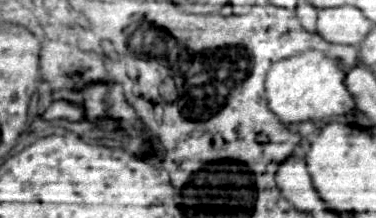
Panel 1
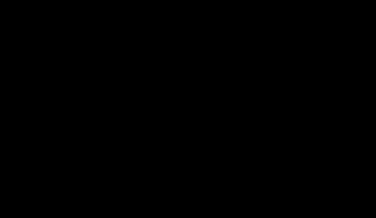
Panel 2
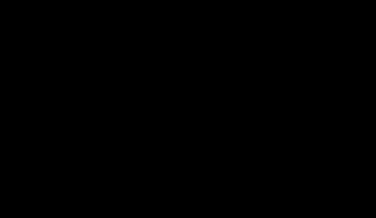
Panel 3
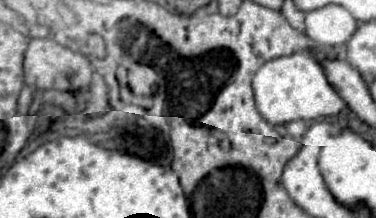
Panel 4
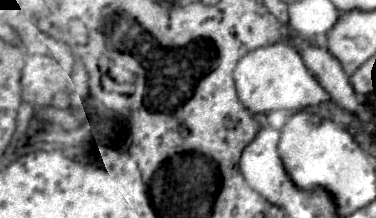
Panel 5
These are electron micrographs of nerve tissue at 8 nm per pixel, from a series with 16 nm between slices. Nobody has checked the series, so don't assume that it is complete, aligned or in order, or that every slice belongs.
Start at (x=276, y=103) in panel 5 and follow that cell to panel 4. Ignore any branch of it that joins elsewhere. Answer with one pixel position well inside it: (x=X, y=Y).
(x=292, y=88)

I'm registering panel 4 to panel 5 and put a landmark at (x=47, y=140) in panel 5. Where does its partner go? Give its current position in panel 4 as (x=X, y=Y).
(x=70, y=127)

